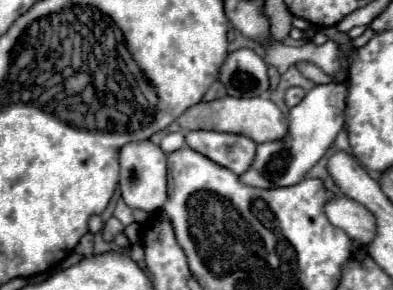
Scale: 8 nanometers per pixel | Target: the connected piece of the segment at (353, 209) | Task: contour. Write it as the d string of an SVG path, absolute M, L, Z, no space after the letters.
M332 197L326 203L326 215L332 225L344 229L354 241L368 245L376 237L376 217L352 199Z

